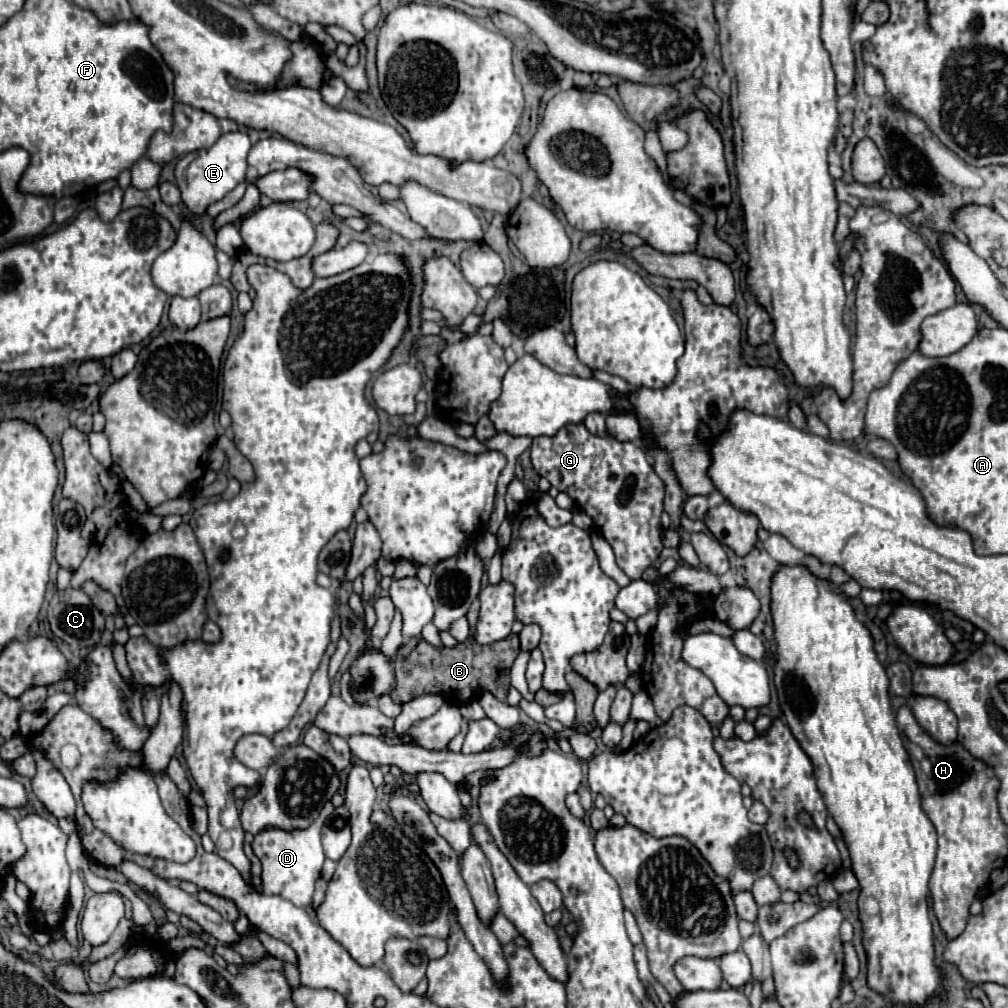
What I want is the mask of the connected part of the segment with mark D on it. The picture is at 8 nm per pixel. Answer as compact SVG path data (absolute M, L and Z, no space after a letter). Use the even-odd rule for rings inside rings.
M329 802L325 806L321 818L317 818L309 828L303 828L303 830L275 830L275 828L271 828L271 830L261 830L255 836L251 846L263 864L263 874L261 874L263 884L259 888L263 894L281 896L301 908L305 908L311 902L313 886L315 886L317 878L321 876L321 868L325 862L325 854L321 848L321 826L331 810L333 810L333 806Z

